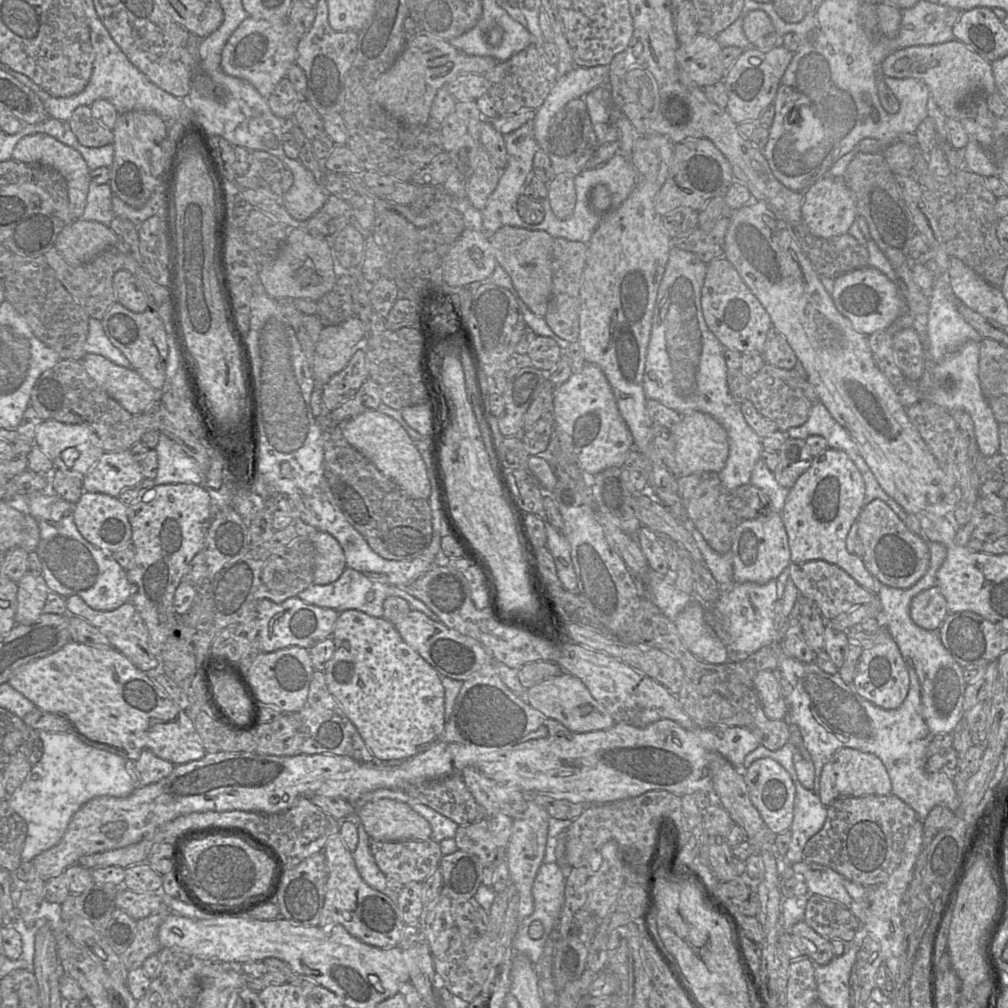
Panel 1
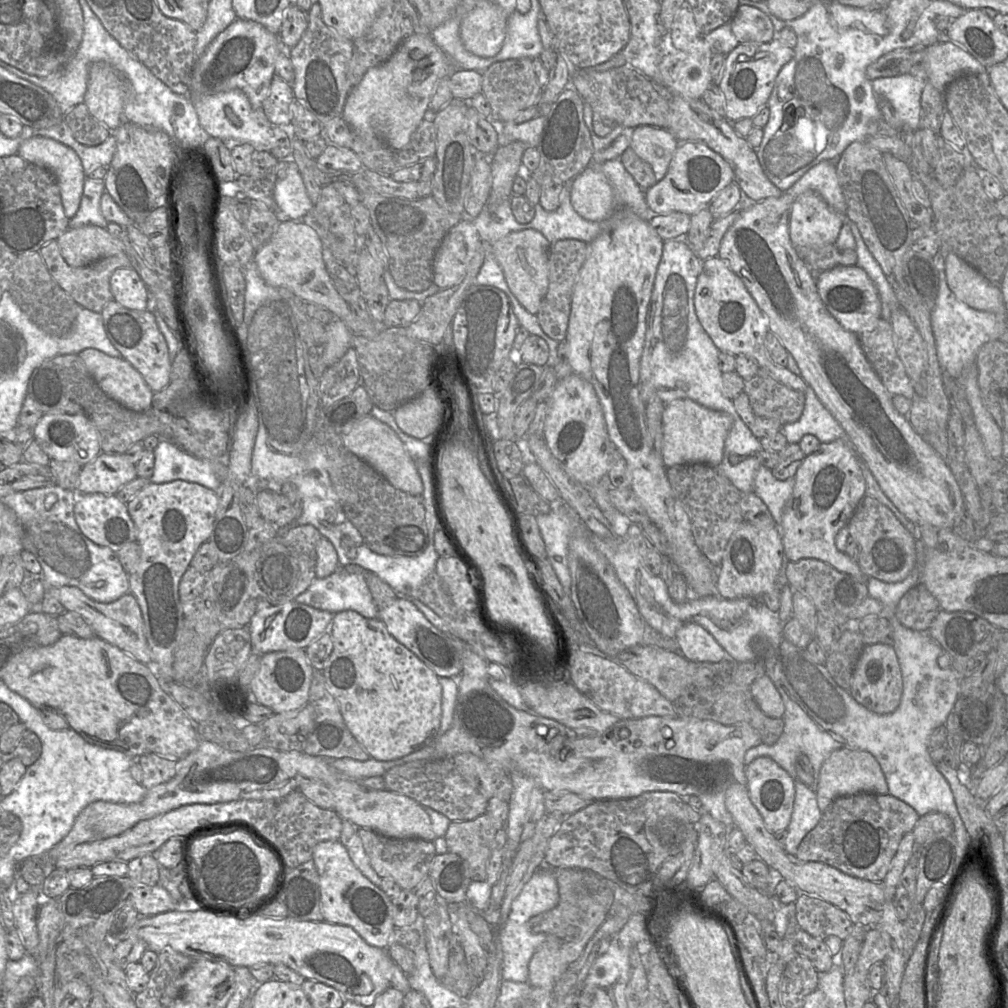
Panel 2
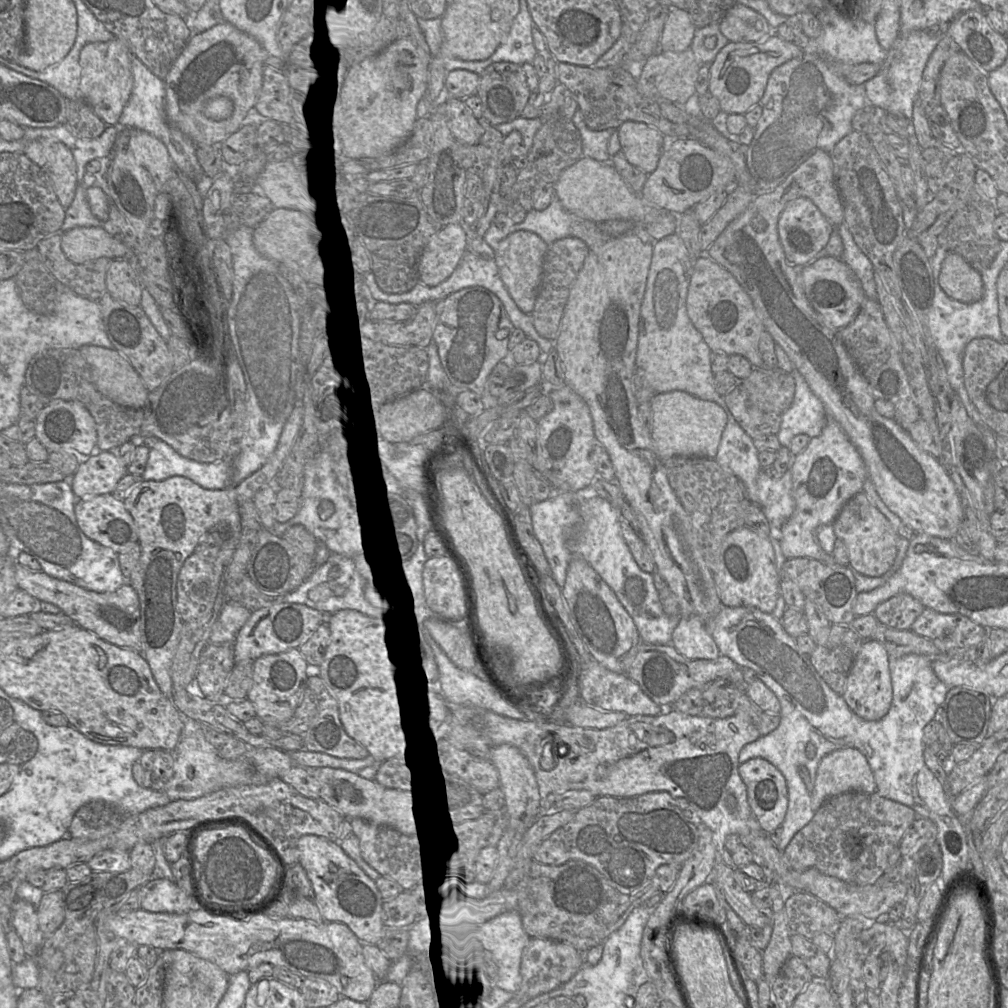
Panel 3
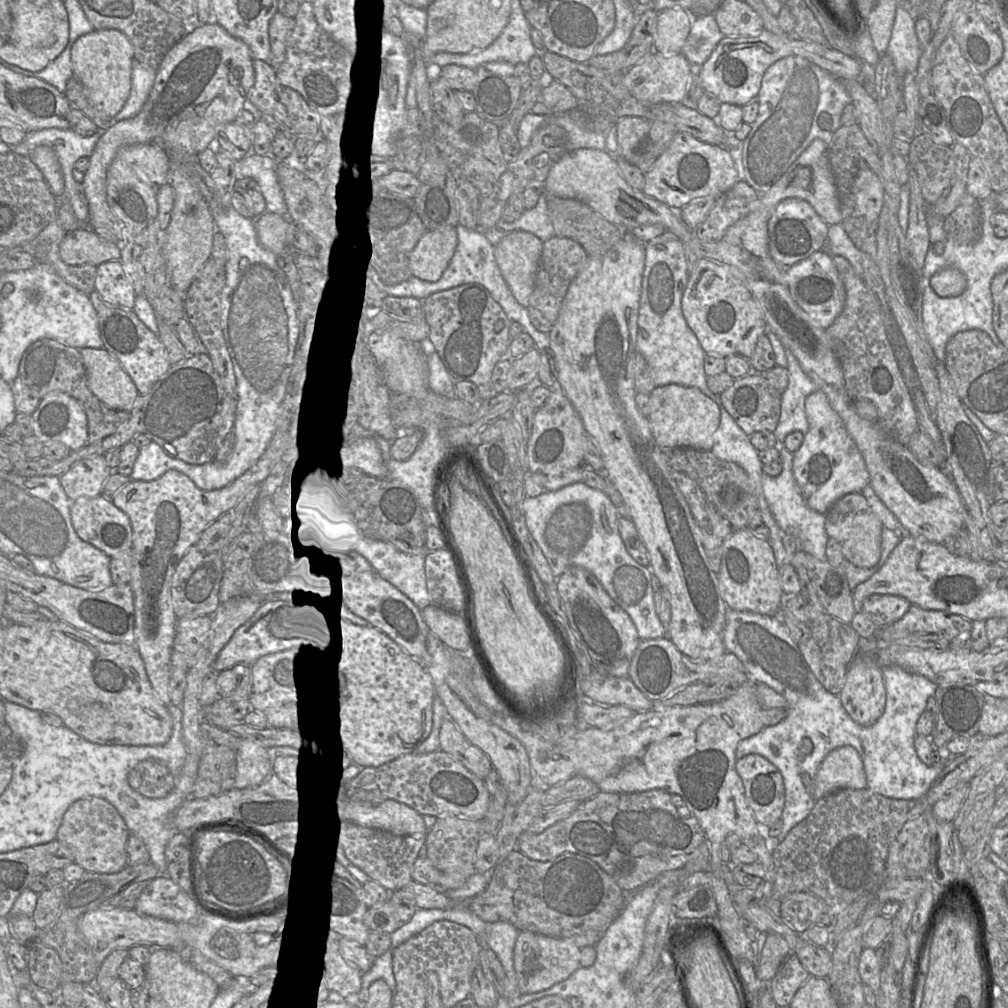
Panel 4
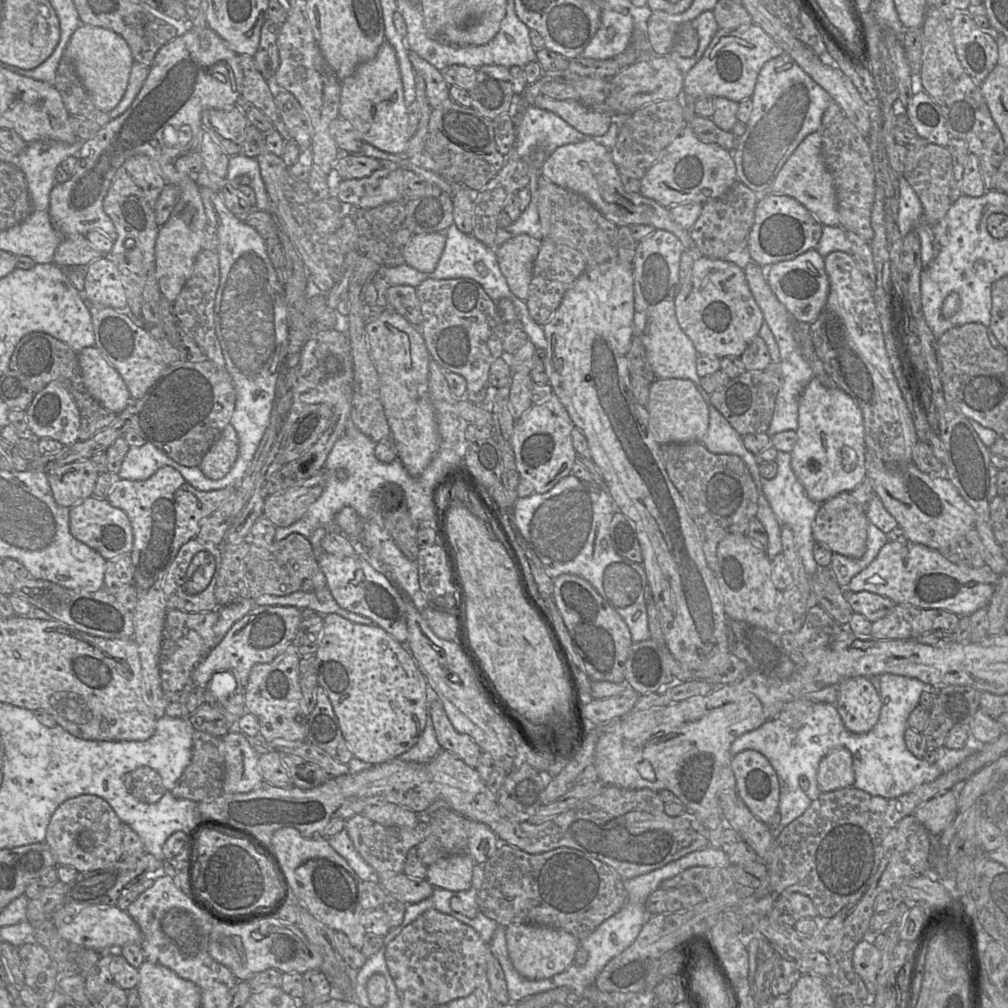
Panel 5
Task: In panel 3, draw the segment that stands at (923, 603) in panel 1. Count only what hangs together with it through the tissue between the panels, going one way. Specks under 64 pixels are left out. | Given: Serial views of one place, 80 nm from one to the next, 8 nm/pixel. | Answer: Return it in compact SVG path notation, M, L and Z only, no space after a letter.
M899 594L880 603L873 612L879 623L897 630L910 630L925 606L909 594Z

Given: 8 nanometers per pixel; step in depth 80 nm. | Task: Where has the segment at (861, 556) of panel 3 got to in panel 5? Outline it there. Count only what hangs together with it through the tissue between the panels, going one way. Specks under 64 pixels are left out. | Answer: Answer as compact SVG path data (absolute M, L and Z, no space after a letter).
M843 492L820 505L813 524L813 537L817 544L829 548L833 553L859 558L866 550L868 525L866 512L855 503L850 492Z

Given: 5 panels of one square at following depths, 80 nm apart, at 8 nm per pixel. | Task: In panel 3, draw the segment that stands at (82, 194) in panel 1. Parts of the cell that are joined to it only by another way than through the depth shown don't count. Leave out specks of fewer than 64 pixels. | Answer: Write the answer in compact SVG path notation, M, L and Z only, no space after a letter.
M38 139L27 146L24 154L48 173L57 198L66 210L74 200L79 183L71 150L61 142Z

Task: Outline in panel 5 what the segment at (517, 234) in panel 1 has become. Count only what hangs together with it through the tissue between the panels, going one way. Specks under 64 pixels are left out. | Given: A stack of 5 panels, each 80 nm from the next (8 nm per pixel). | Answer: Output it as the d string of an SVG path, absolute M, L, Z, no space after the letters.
M520 234L497 247L500 270L510 290L521 300L528 298L533 264L541 246L541 240Z

